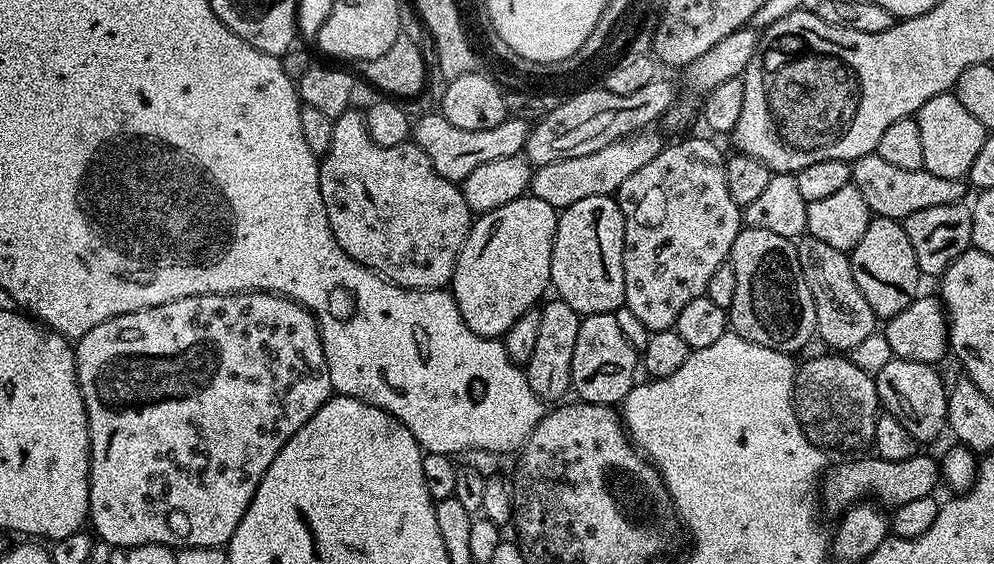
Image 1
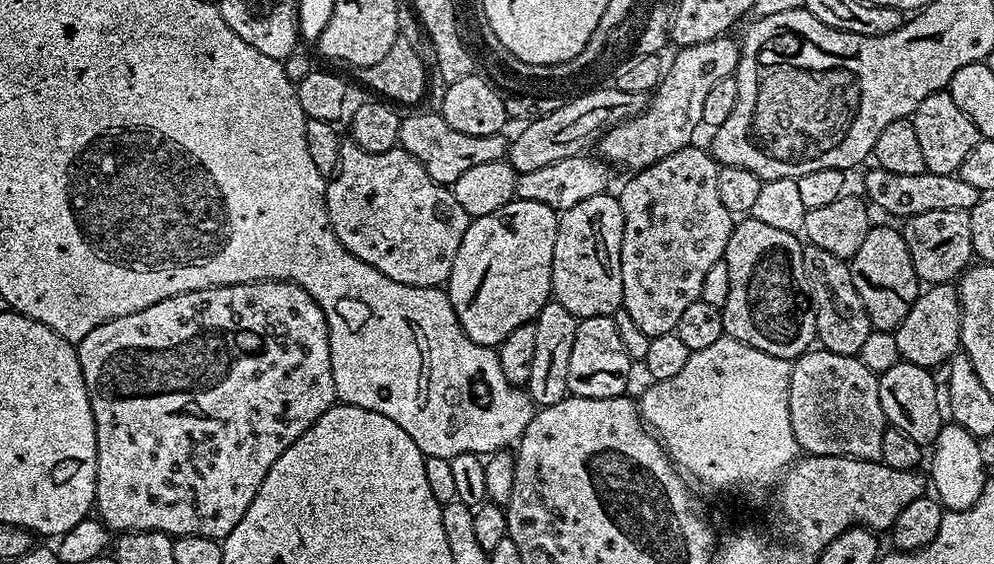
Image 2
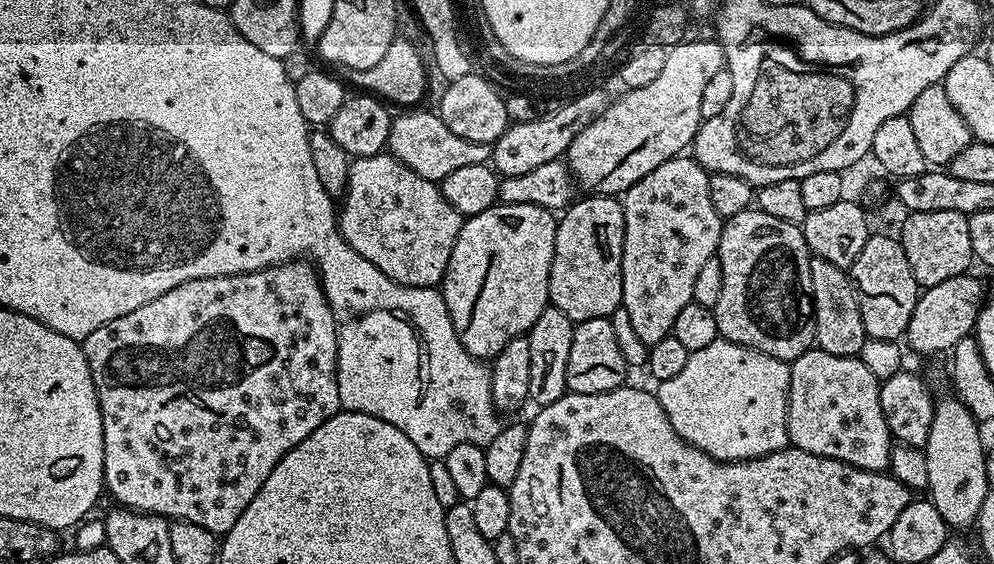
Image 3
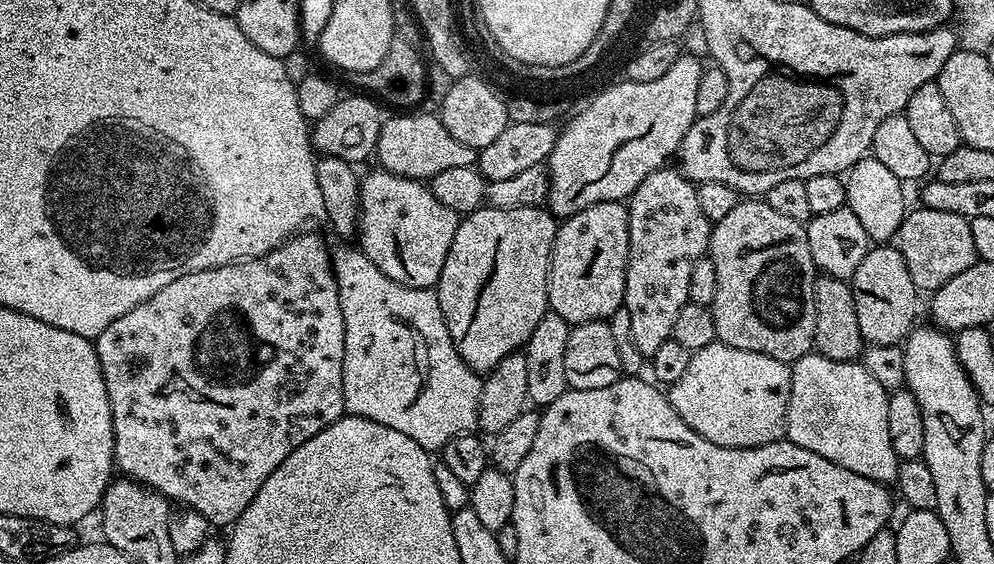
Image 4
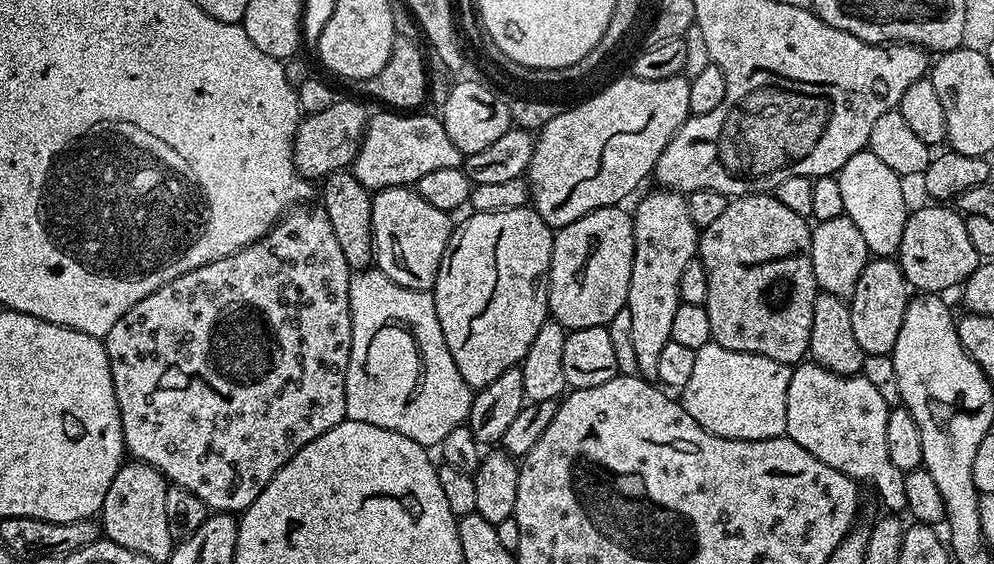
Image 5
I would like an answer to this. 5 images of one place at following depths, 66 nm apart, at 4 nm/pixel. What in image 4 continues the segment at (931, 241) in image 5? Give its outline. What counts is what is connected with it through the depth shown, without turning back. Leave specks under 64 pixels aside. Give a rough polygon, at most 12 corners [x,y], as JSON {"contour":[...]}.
{"contour":[[916,206],[894,244],[921,293],[978,257],[965,216]]}

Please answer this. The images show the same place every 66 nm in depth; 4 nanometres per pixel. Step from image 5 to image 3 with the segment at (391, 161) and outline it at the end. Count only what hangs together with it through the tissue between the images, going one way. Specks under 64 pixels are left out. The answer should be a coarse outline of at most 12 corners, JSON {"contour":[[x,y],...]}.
{"contour":[[404,110],[387,151],[444,180],[488,164],[492,145],[458,138],[435,111]]}

